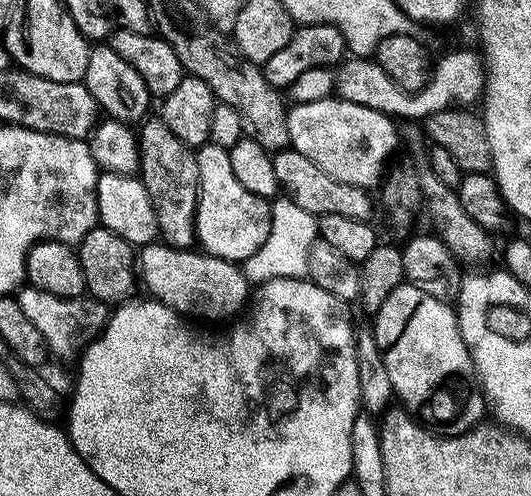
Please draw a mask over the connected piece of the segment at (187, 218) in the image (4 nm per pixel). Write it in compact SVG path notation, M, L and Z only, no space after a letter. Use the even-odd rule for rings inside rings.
M161 120L148 121L139 139L141 179L149 190L160 233L172 248L191 250L196 247L195 214L199 210L200 164L198 153L181 142Z

